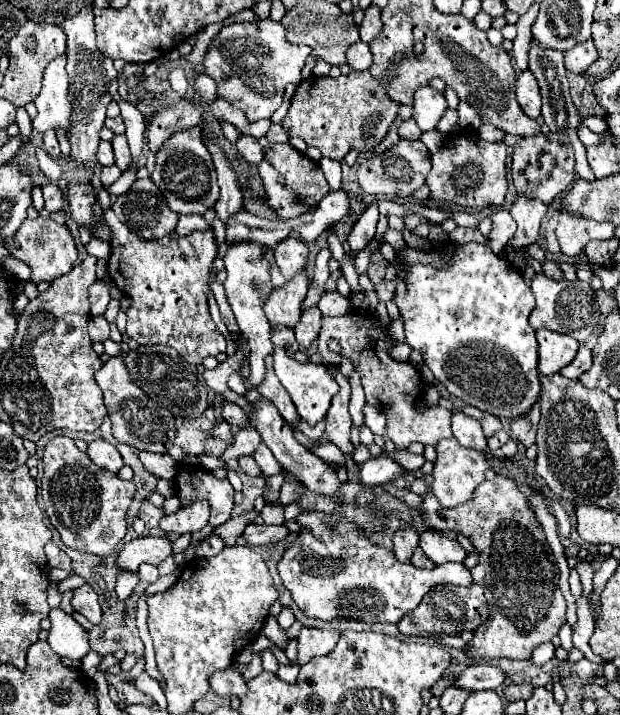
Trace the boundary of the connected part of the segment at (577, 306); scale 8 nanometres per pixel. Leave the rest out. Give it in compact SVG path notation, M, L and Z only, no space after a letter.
M537 274L531 282L531 292L537 300L537 306L531 312L529 324L535 330L547 328L553 332L563 332L563 334L577 338L583 344L599 326L599 316L601 316L599 304L595 298L595 290L587 282L581 282L581 280L577 280L577 282L569 282L569 280L555 282L545 274Z

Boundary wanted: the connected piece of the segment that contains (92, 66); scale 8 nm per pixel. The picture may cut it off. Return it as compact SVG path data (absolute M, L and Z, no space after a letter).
M87 6L77 16L71 16L63 22L63 32L67 34L67 74L69 74L69 98L73 104L69 144L71 144L71 160L75 164L95 162L95 152L99 144L99 130L103 128L107 104L113 100L109 94L109 78L103 68L103 56L95 46L93 32L93 10Z

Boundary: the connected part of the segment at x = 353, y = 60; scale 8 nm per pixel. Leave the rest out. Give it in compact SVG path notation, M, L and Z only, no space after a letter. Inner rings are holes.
M355 42L353 46L349 46L347 50L347 64L353 68L353 70L367 70L373 62L373 56L371 56L371 50L365 42Z

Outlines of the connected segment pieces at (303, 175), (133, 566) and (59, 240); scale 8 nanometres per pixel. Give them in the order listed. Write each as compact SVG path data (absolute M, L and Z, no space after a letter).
M269 144L263 152L265 160L269 160L285 176L285 182L299 192L307 204L317 204L329 192L319 164L289 144Z
M141 536L123 546L115 566L119 570L137 572L139 564L161 564L171 554L171 540L165 536Z
M37 218L37 220L25 220L17 232L17 236L13 236L13 240L9 240L9 244L5 244L9 248L9 254L21 262L25 262L31 270L31 280L33 282L51 282L57 276L67 274L77 260L77 248L73 242L73 236L69 232L67 226L57 224L53 220L45 220L45 218Z

